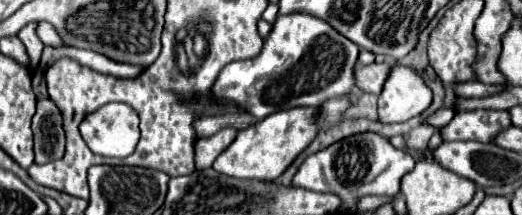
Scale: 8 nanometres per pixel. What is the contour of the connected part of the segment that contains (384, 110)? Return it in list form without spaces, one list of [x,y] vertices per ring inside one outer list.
[[[392,64],[378,96],[380,122],[406,122],[432,104],[432,90],[420,70]]]

